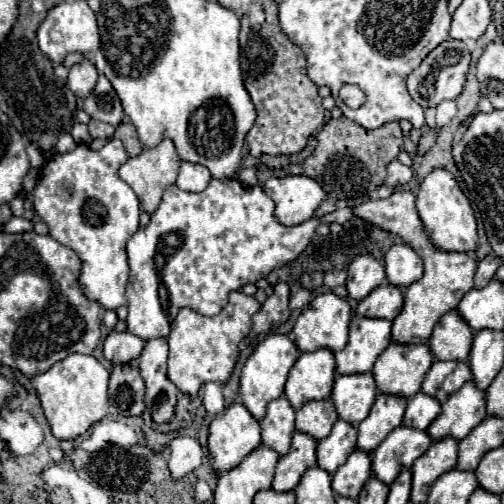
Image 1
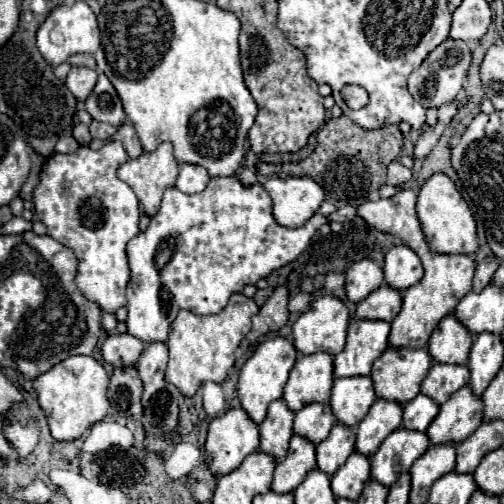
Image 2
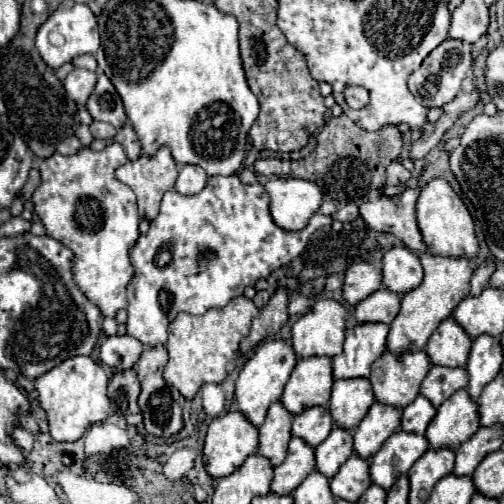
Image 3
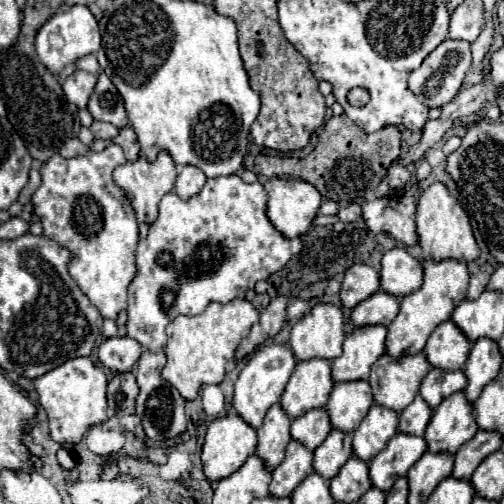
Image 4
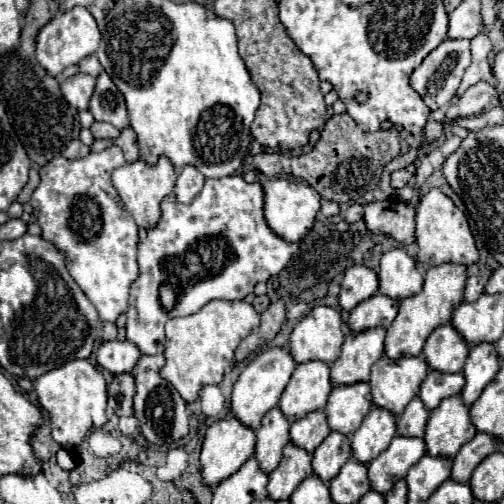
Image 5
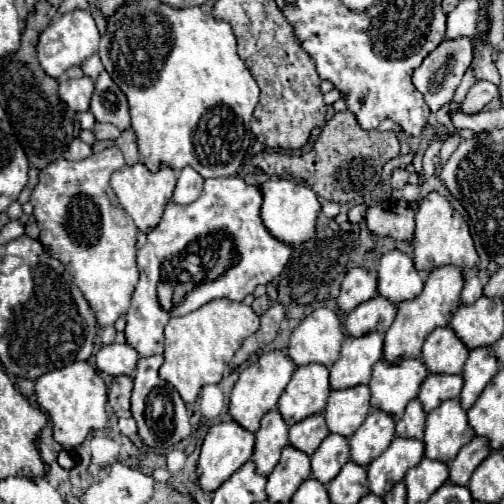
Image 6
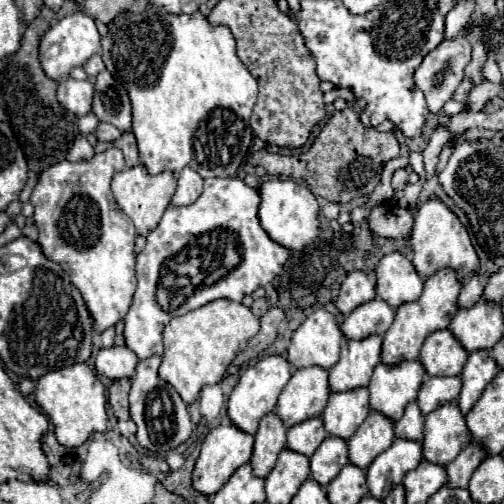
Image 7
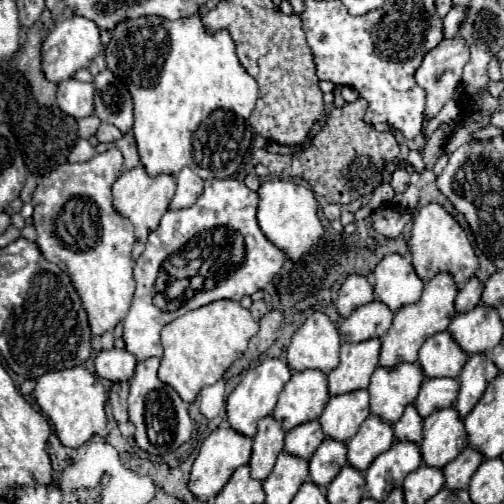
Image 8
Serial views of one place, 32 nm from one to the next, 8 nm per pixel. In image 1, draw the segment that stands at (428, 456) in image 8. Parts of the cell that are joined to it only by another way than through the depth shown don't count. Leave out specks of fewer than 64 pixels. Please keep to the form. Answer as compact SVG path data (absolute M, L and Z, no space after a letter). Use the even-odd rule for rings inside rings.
M470 380L460 390L450 394L450 398L442 404L442 414L430 424L428 434L436 440L436 436L444 436L444 432L452 432L452 436L460 436L462 440L484 418L486 392Z

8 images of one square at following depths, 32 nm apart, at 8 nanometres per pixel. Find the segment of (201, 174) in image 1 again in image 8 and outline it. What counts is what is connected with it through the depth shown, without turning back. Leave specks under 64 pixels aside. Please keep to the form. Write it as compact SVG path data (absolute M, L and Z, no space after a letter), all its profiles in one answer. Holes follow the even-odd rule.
M182 168L182 172L176 176L176 184L178 184L178 188L176 188L176 194L170 202L170 208L192 206L204 188L204 180L196 172L192 172L190 168Z

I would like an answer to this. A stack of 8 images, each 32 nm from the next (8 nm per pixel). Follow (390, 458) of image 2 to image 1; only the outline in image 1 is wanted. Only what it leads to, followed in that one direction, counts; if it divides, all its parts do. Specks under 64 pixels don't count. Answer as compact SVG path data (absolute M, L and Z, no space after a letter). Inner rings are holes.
M404 424L394 428L372 452L374 476L384 480L384 484L392 484L402 468L410 468L428 450L428 444L432 444L432 438L424 430Z

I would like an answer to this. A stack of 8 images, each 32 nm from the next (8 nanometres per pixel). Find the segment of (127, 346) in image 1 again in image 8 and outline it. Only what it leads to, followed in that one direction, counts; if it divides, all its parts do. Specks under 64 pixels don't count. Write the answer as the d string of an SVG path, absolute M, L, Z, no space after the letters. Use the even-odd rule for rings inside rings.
M110 348L110 350L100 350L96 354L94 366L96 374L110 380L110 382L120 382L120 380L130 380L134 376L136 368L136 356L130 354L126 348Z

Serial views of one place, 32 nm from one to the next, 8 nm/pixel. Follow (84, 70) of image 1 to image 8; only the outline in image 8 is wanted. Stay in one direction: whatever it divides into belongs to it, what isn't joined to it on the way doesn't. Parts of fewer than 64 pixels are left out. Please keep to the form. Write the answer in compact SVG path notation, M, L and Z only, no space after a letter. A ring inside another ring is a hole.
M64 80L58 84L58 104L60 108L74 116L74 118L84 118L94 112L92 100L94 100L94 86L90 82L80 82L80 80Z

